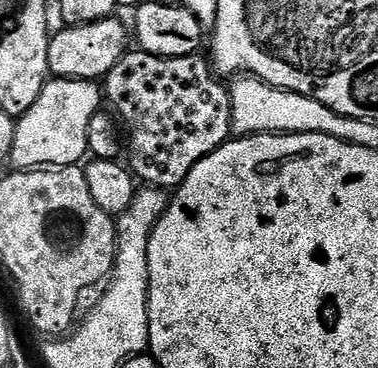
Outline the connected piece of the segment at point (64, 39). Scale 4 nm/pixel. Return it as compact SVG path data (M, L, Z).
M112 16L102 18L93 24L81 24L80 26L64 25L63 30L55 30L51 36L49 44L49 71L57 78L76 78L86 82L106 79L108 72L113 69L123 59L123 55L128 53L127 38L129 42L129 26L123 22L118 22L118 17Z

